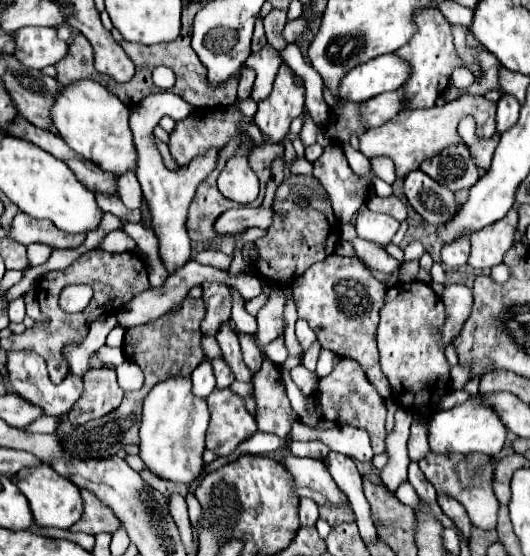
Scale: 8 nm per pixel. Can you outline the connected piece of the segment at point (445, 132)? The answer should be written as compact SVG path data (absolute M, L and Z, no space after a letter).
M463 94L461 98L447 102L445 106L437 108L423 108L423 110L403 110L399 116L389 120L387 124L379 128L367 130L359 138L359 150L367 158L375 156L389 156L395 162L395 172L397 176L407 176L407 172L417 170L423 160L429 156L435 156L443 152L443 148L449 148L449 144L461 144L461 136L457 134L457 124L461 122L463 116L473 116L477 122L477 136L479 138L491 138L495 136L495 108L497 104L483 98L483 96L473 96L473 94Z

